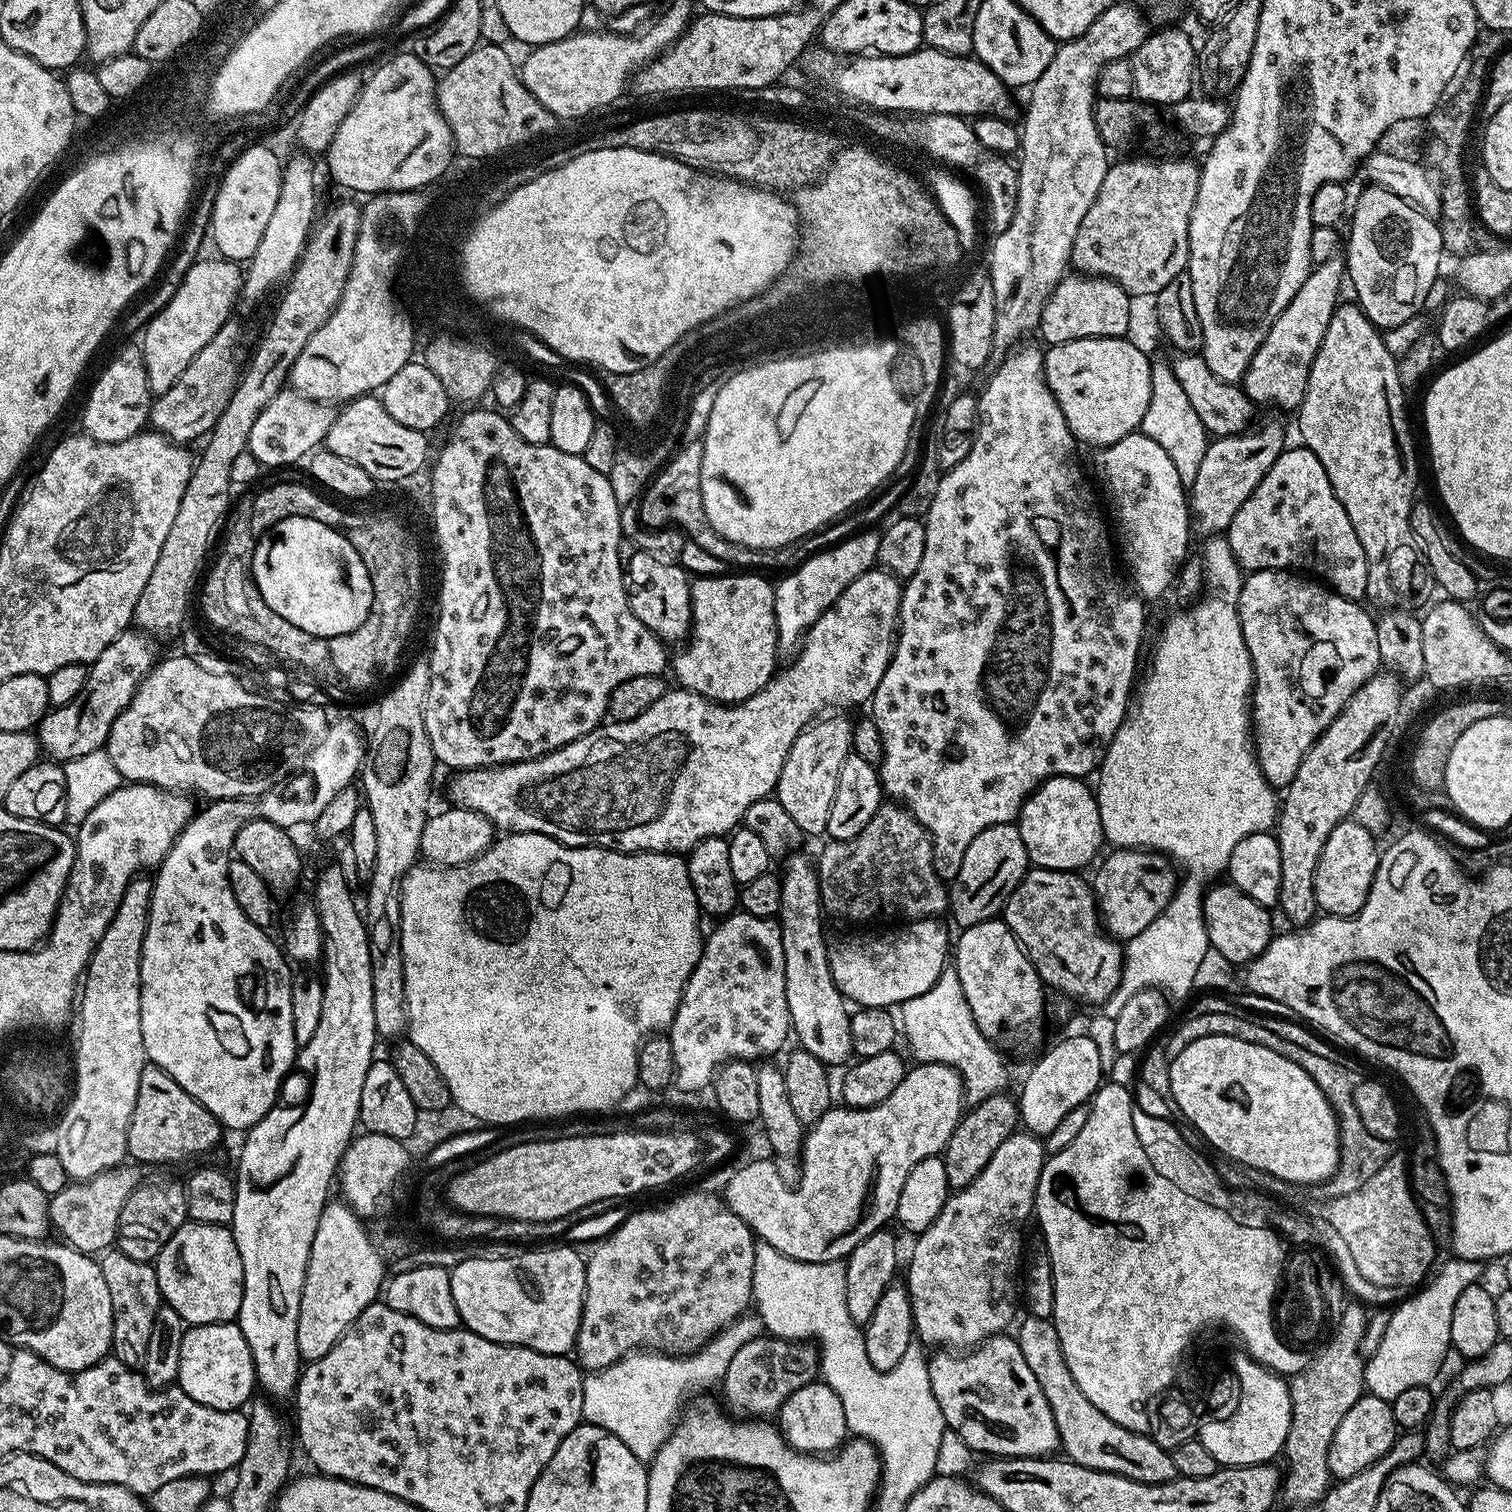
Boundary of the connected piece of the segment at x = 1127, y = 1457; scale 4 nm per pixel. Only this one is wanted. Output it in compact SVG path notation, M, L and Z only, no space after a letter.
M1025 1315L1023 1319L1019 1321L1021 1324L1018 1333L1022 1358L1026 1358L1026 1366L1034 1370L1034 1378L1038 1378L1042 1394L1046 1394L1046 1402L1050 1402L1063 1455L1087 1468L1113 1472L1138 1482L1161 1484L1177 1479L1171 1451L1158 1446L1151 1435L1131 1432L1118 1426L1118 1422L1110 1422L1110 1418L1106 1418L1106 1414L1102 1414L1102 1410L1098 1410L1098 1406L1094 1406L1090 1398L1086 1398L1086 1394L1078 1390L1078 1382L1074 1382L1066 1366L1062 1342L1058 1342L1058 1330L1052 1325L1051 1319L1029 1315Z

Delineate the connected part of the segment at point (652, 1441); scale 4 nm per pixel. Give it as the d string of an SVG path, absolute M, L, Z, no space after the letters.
M745 1314L694 1352L661 1354L641 1350L624 1356L614 1366L584 1376L582 1417L589 1424L610 1430L610 1434L624 1443L634 1458L650 1462L675 1428L686 1401L697 1394L707 1393L704 1391L715 1384L717 1387L723 1381L726 1366L730 1366L730 1358L734 1358L746 1342L761 1335L761 1332L760 1317Z

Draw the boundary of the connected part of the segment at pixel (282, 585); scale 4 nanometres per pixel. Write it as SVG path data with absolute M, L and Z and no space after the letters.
M291 516L263 533L256 542L252 577L262 598L266 598L266 606L270 606L274 614L282 614L286 622L294 622L298 630L306 630L306 634L325 638L350 634L350 630L358 630L358 626L366 622L366 614L370 614L372 583L370 574L366 574L366 562L341 529L323 525L314 517Z

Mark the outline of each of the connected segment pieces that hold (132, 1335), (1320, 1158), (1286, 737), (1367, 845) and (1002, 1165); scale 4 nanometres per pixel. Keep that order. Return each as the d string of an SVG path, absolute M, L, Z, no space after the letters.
M108 1250L99 1257L102 1278L110 1290L112 1307L111 1355L133 1370L143 1369L146 1349L150 1346L150 1333L154 1330L154 1318L162 1306L158 1274L149 1261L130 1258L118 1250Z
M1223 1035L1207 1036L1198 1038L1198 1042L1190 1042L1182 1054L1171 1057L1168 1073L1170 1074L1170 1090L1178 1106L1181 1107L1181 1117L1188 1119L1198 1131L1204 1135L1204 1140L1217 1153L1237 1159L1238 1162L1252 1166L1257 1170L1264 1170L1272 1174L1275 1178L1285 1179L1286 1182L1307 1186L1307 1184L1320 1184L1331 1181L1332 1175L1336 1173L1336 1167L1340 1161L1340 1122L1336 1118L1336 1112L1332 1108L1332 1103L1324 1097L1322 1090L1302 1070L1302 1066L1294 1066L1290 1058L1282 1058L1282 1054L1274 1054L1274 1050L1266 1050L1266 1046L1258 1046L1252 1038L1245 1038L1243 1035L1238 1038L1226 1038Z
M1262 570L1253 572L1243 577L1244 585L1240 591L1240 625L1246 646L1250 650L1252 659L1252 694L1250 697L1250 727L1254 741L1256 761L1262 770L1268 783L1277 790L1287 789L1289 782L1294 778L1298 766L1302 766L1302 758L1314 746L1314 742L1334 722L1334 718L1350 702L1350 698L1372 676L1377 675L1381 667L1380 655L1378 654L1378 634L1376 633L1376 620L1363 607L1363 603L1347 600L1345 596L1339 596L1337 592L1317 582L1312 578L1305 578L1300 574L1293 574L1288 570Z
M1356 819L1343 820L1326 838L1318 870L1314 870L1314 898L1317 909L1330 916L1357 916L1370 894L1374 874L1380 865L1381 849L1376 849L1377 837Z
M1027 1130L1010 1133L1006 1142L994 1150L994 1158L986 1162L986 1170L982 1170L970 1186L955 1189L942 1206L942 1214L915 1237L912 1261L908 1264L908 1292L912 1295L910 1316L918 1340L929 1344L932 1350L971 1350L990 1337L1001 1335L1007 1329L1004 1327L1017 1319L1017 1280L1022 1272L1020 1251L1024 1248L1024 1223L1034 1216L1036 1187L1046 1159L1044 1144L1041 1137Z

